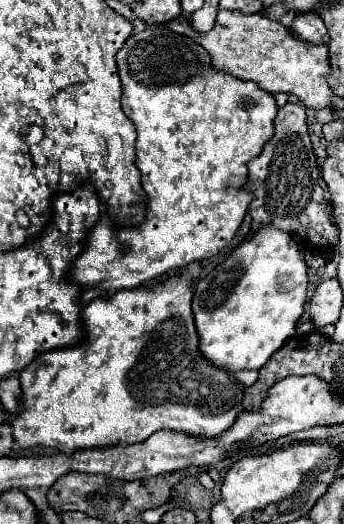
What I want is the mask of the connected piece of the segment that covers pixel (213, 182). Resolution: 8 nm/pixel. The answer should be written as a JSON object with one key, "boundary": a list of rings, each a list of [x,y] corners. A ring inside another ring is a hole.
{"boundary":[[[149,26],[145,28],[143,32],[139,34],[133,34],[127,38],[127,42],[123,44],[123,48],[117,52],[117,66],[119,66],[119,76],[121,76],[121,84],[123,84],[123,112],[127,114],[129,120],[133,120],[135,128],[137,128],[137,168],[141,170],[141,184],[143,184],[143,190],[147,192],[147,218],[143,224],[137,226],[137,230],[133,226],[125,226],[125,228],[115,228],[111,224],[111,218],[103,218],[95,224],[95,228],[89,232],[89,238],[87,238],[87,246],[83,250],[83,254],[73,262],[73,270],[71,270],[71,280],[73,282],[79,282],[81,286],[85,288],[101,288],[101,290],[123,290],[123,288],[137,288],[141,286],[143,282],[149,282],[161,274],[165,274],[167,270],[173,270],[173,268],[183,268],[191,262],[199,262],[199,260],[207,260],[211,256],[215,256],[221,248],[225,248],[235,232],[239,230],[245,214],[247,214],[247,208],[253,200],[253,194],[245,188],[247,186],[247,162],[251,158],[255,158],[257,154],[261,154],[263,146],[273,138],[273,132],[275,132],[275,126],[273,126],[273,120],[277,116],[277,104],[275,104],[275,98],[273,94],[261,90],[257,84],[253,82],[245,82],[245,80],[237,80],[230,74],[217,71],[213,69],[209,64],[209,54],[197,46],[197,42],[181,36],[181,34],[175,34],[175,32],[169,32],[165,26]],[[123,246],[129,246],[129,252],[125,254],[121,248]]]}

